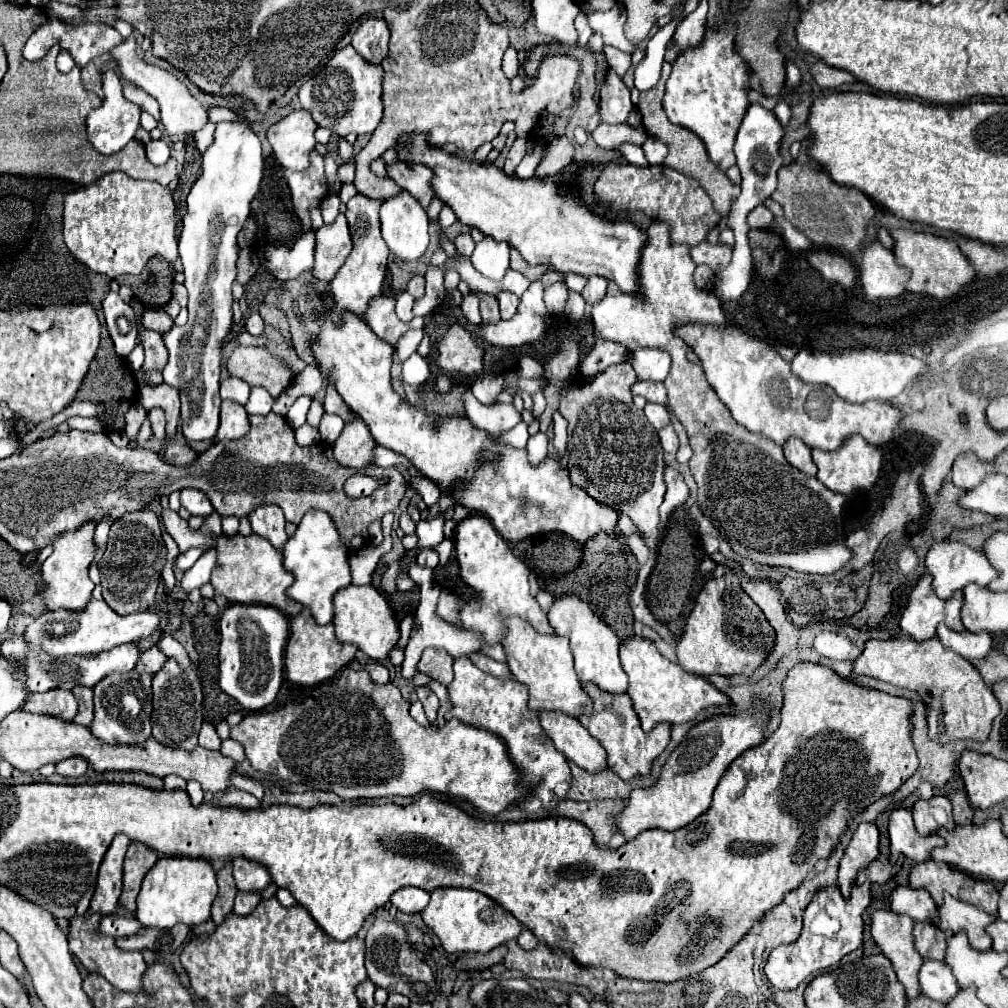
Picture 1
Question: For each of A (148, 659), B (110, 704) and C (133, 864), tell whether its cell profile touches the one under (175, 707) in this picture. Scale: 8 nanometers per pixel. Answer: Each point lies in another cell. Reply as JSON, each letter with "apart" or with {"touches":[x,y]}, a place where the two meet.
{"A":{"touches":[161,668]},"B":{"touches":[151,706]},"C":"apart"}

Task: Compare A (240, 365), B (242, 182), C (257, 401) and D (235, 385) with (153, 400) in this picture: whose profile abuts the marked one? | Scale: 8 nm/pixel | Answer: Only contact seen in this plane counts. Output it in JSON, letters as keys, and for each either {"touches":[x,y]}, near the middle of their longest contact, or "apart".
{"A":"apart","B":{"touches":[180,401]},"C":"apart","D":"apart"}

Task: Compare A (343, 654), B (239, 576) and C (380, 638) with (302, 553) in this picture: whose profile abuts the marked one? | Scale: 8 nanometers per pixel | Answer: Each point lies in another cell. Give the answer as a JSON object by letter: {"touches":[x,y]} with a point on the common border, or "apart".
{"A":{"touches":[315,618]},"B":{"touches":[293,580]},"C":{"touches":[333,602]}}

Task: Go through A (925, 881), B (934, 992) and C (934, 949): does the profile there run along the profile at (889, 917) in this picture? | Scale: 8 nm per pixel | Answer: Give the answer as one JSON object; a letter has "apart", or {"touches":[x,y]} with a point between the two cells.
{"A":"apart","B":{"touches":[918,976]},"C":{"touches":[914,943]}}

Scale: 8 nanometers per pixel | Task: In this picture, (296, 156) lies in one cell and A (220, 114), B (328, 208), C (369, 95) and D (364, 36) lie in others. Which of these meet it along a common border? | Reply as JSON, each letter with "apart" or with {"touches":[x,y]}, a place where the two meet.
{"A":"apart","B":"apart","C":{"touches":[311,115]},"D":"apart"}

